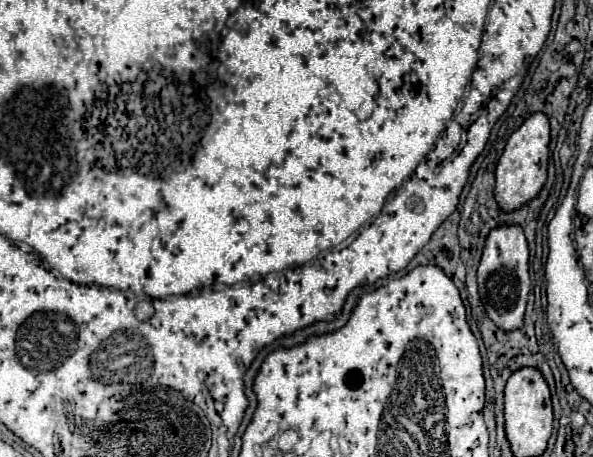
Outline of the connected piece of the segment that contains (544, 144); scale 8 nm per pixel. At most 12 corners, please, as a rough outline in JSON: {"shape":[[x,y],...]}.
{"shape":[[536,112],[510,136],[494,196],[514,212],[546,182],[550,124]]}

